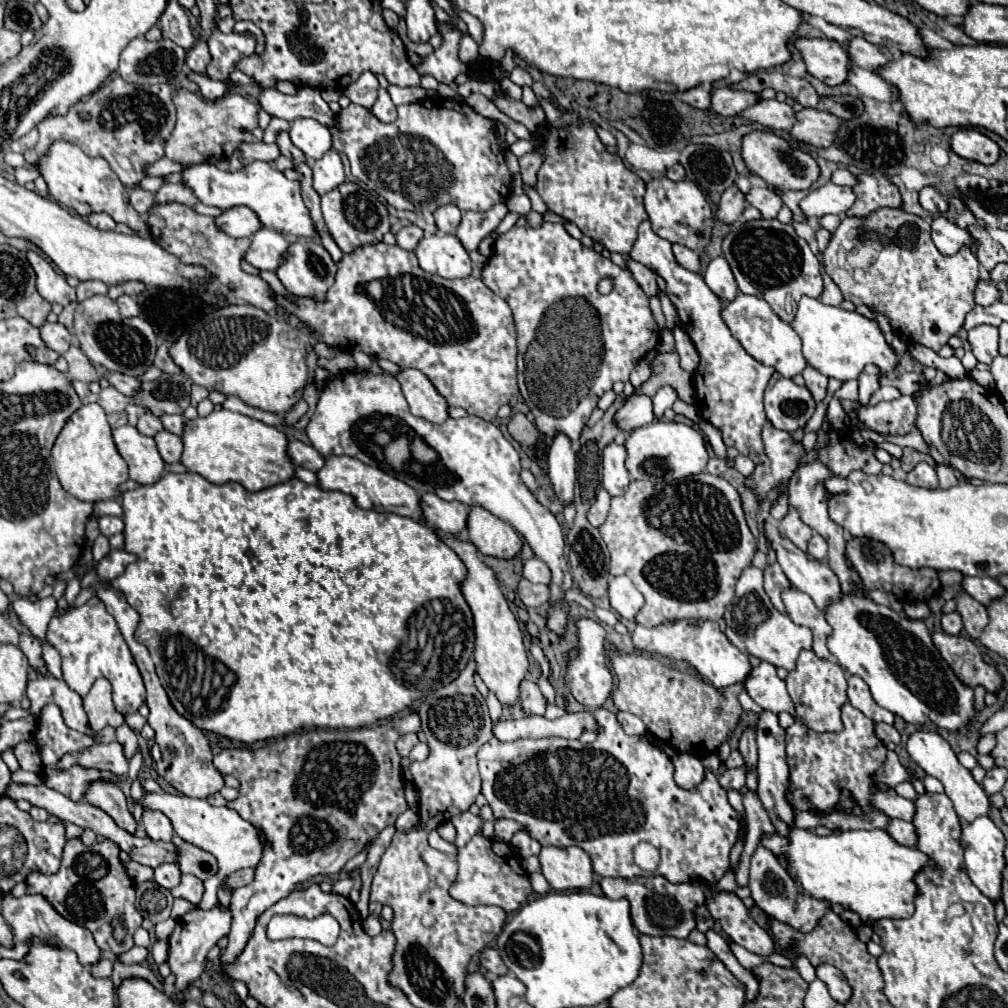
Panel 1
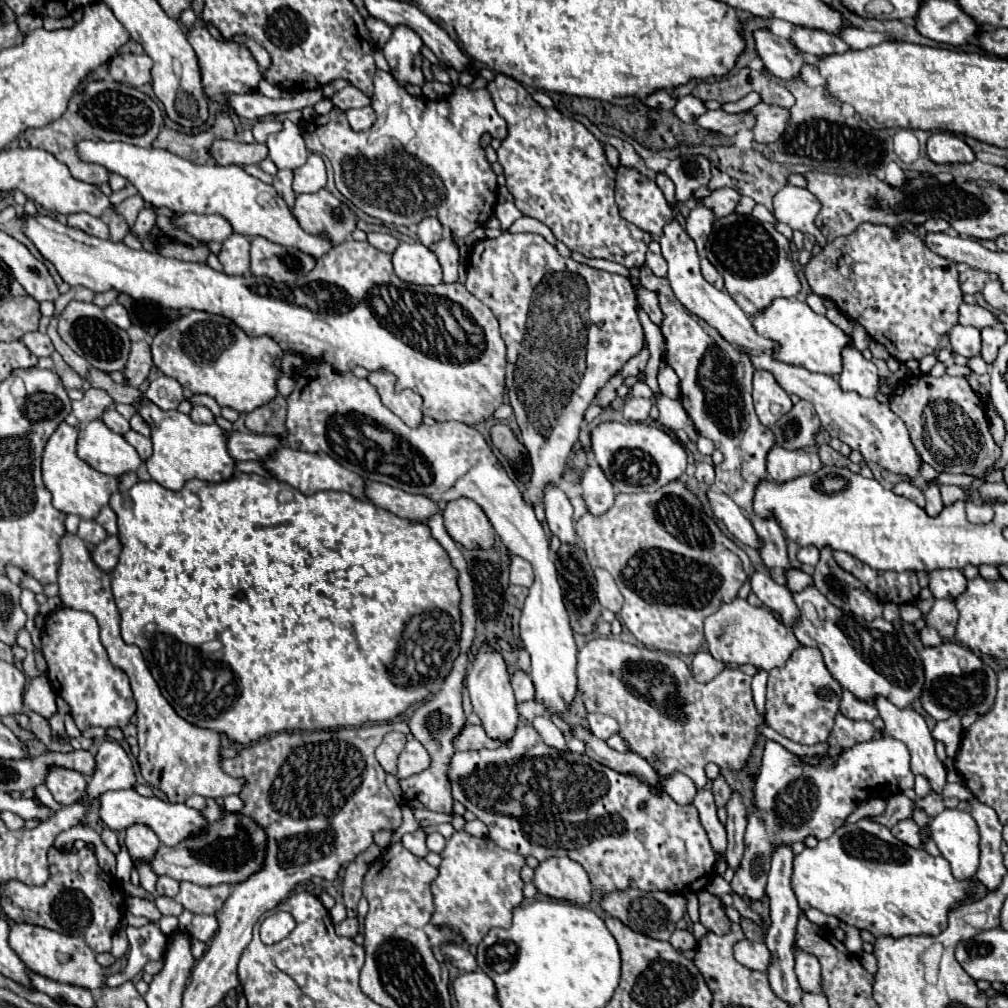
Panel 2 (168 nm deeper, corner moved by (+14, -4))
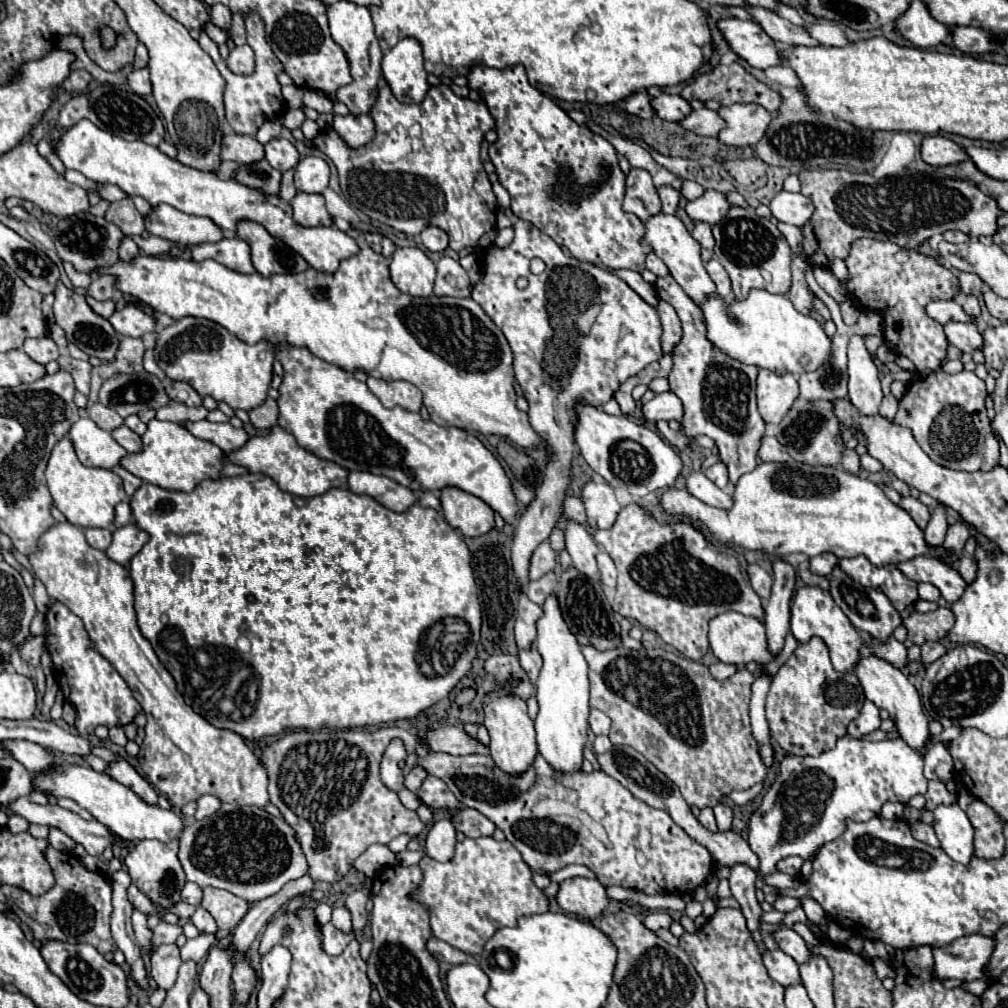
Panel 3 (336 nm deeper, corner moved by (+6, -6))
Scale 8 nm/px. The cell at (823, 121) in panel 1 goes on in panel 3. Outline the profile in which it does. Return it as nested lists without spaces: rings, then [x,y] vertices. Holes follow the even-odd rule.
[[[724,106],[718,112],[726,120],[726,128],[718,134],[718,140],[730,146],[754,146],[766,134],[772,114],[762,106]]]

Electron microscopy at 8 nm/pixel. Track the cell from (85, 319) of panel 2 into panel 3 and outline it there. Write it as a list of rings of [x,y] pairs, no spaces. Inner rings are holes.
[[[62,282],[56,286],[54,296],[56,296],[56,302],[54,302],[56,324],[66,332],[68,342],[76,344],[88,356],[100,358],[104,362],[112,362],[116,358],[116,352],[120,346],[120,334],[110,326],[110,322],[106,318],[102,318],[100,314],[94,314],[94,310],[90,310],[86,298],[76,294],[74,290],[68,290]]]

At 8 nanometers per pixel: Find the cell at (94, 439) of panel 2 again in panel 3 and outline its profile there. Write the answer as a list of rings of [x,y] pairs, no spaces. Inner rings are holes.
[[[86,416],[72,424],[68,436],[74,442],[78,460],[84,466],[114,468],[120,466],[122,458],[126,458],[128,454],[126,450],[122,450],[122,446],[118,446],[110,432],[94,426],[94,422],[90,422],[90,418]]]

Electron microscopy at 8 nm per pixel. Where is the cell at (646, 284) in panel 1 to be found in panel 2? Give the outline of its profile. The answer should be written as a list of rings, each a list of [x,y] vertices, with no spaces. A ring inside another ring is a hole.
[[[640,288],[636,296],[638,296],[638,304],[648,312],[650,320],[652,320],[656,326],[660,326],[664,314],[662,314],[662,310],[660,310],[660,306],[658,306],[658,296],[656,296],[654,292],[644,290],[644,288]]]

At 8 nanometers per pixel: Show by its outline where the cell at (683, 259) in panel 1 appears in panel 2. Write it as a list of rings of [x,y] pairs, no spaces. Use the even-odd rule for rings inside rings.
[[[656,240],[648,246],[646,266],[648,266],[656,276],[666,276],[666,260],[662,260],[662,254],[658,252],[658,242],[656,242]]]

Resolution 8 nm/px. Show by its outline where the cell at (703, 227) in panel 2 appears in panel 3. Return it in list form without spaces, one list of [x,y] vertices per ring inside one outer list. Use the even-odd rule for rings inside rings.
[[[698,222],[696,228],[692,230],[692,236],[700,242],[702,246],[702,260],[708,262],[714,252],[714,236],[712,236],[712,226],[708,222]]]

